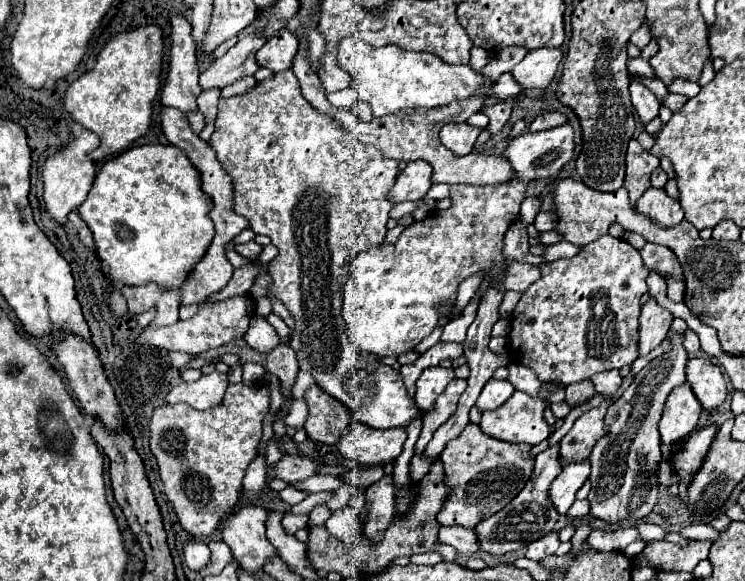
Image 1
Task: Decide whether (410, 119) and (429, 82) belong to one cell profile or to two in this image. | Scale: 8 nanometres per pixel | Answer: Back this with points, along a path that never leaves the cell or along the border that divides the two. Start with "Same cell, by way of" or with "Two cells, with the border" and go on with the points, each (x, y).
Two cells, with the border (374, 117), (382, 118), (405, 108), (445, 107), (447, 104), (451, 105), (455, 100), (470, 98), (476, 91), (483, 89)

